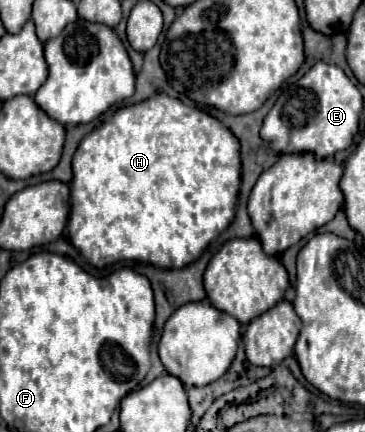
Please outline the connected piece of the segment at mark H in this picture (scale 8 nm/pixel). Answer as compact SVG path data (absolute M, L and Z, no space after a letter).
M157 94L145 102L133 104L119 108L113 118L101 126L97 126L93 132L89 132L77 146L75 156L73 156L73 180L71 180L71 214L69 214L69 240L71 244L81 252L85 260L97 270L111 266L115 262L123 260L135 260L135 262L145 262L153 264L157 268L183 268L197 260L201 252L209 246L213 238L217 238L233 220L235 216L235 202L239 194L239 182L241 182L241 160L239 160L239 142L231 134L229 128L225 128L217 118L209 116L207 112L187 106L177 98L169 98L165 94Z

